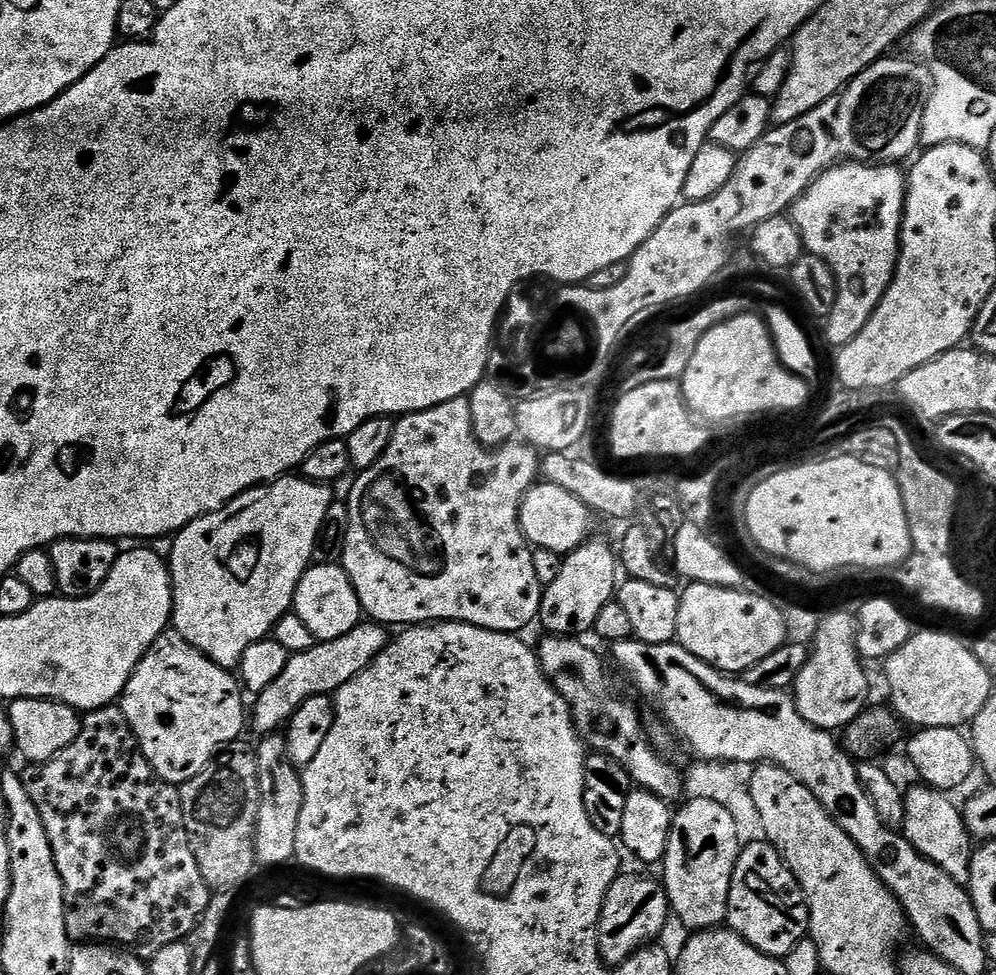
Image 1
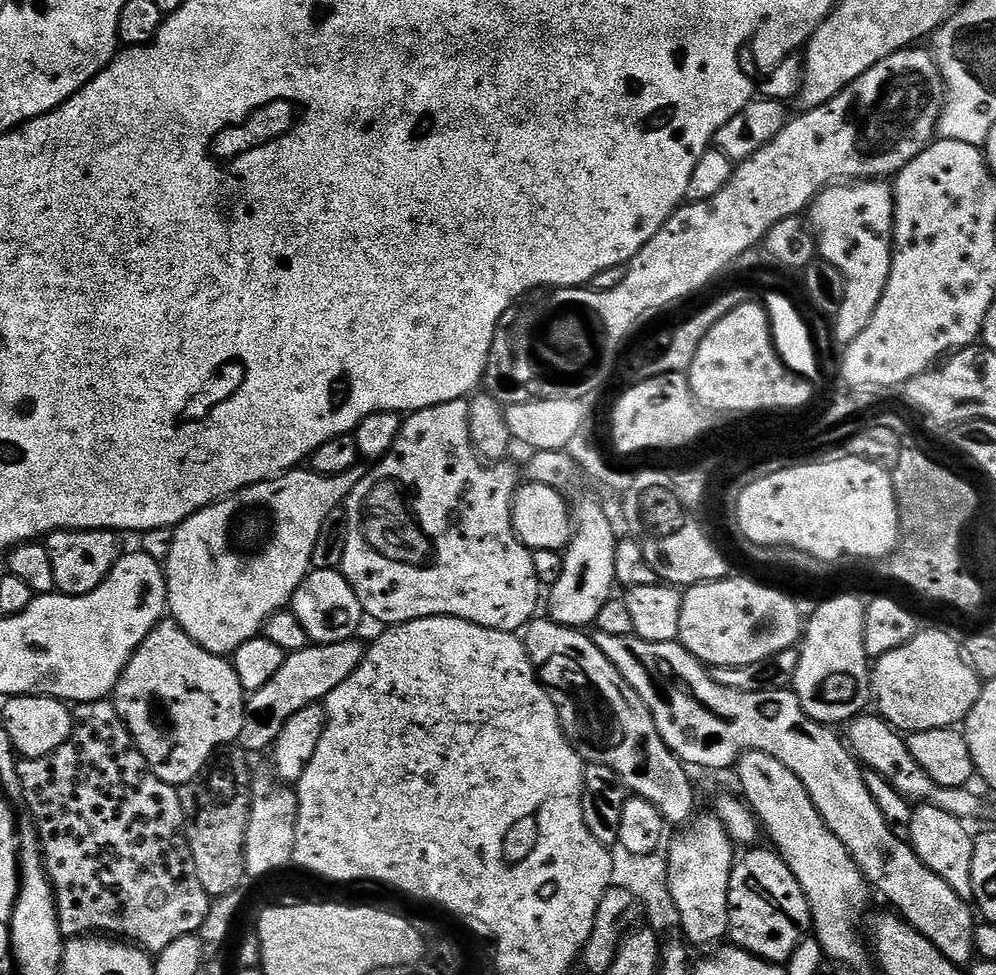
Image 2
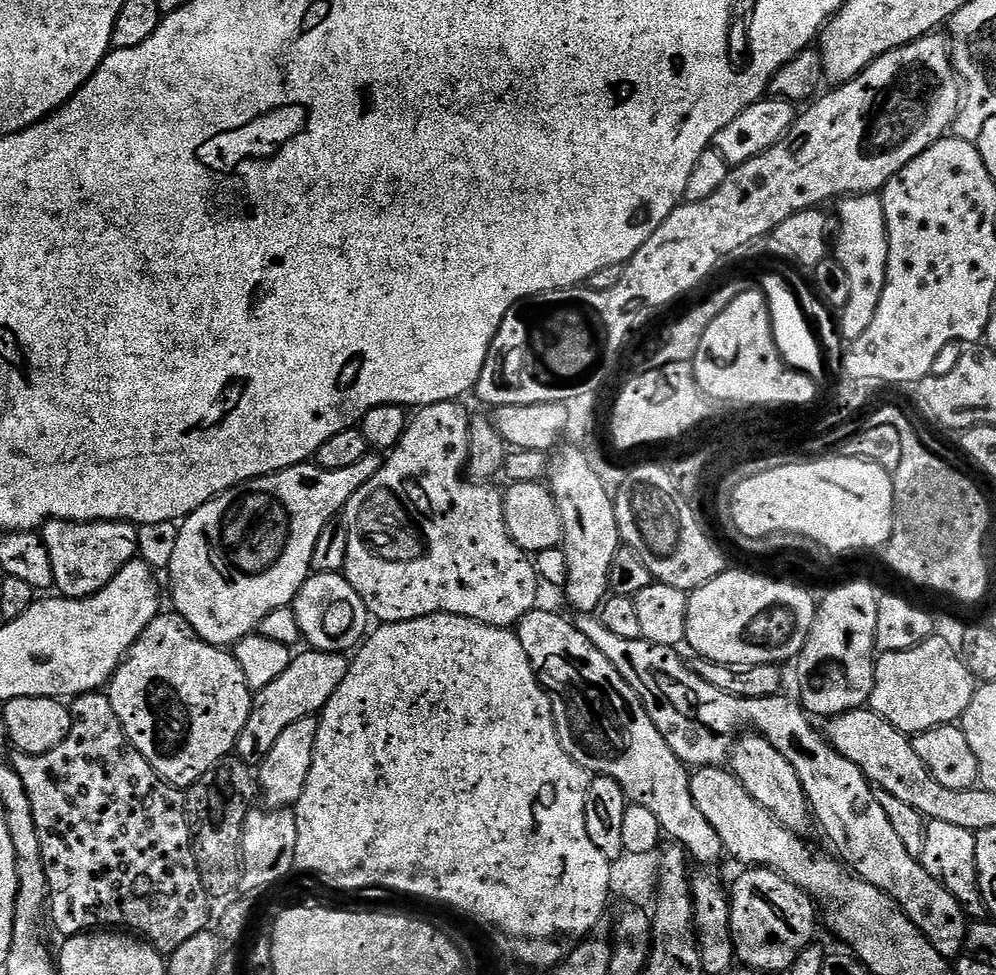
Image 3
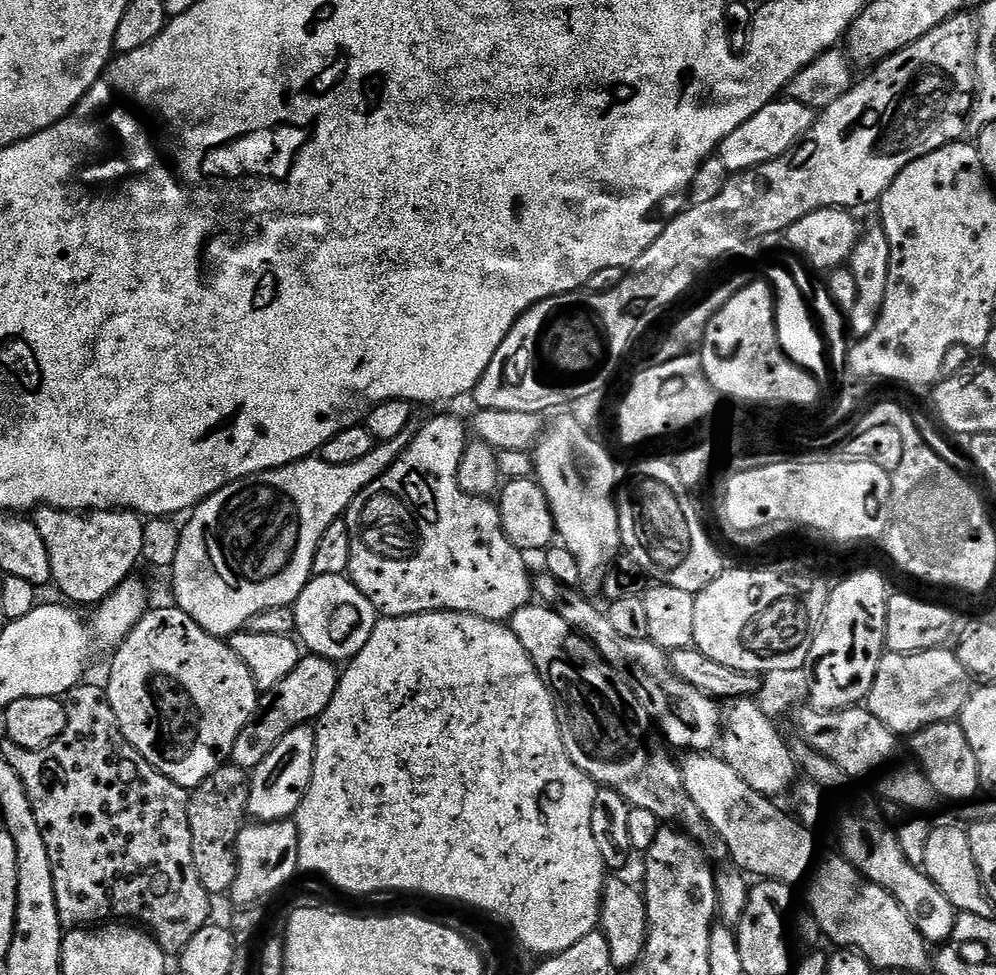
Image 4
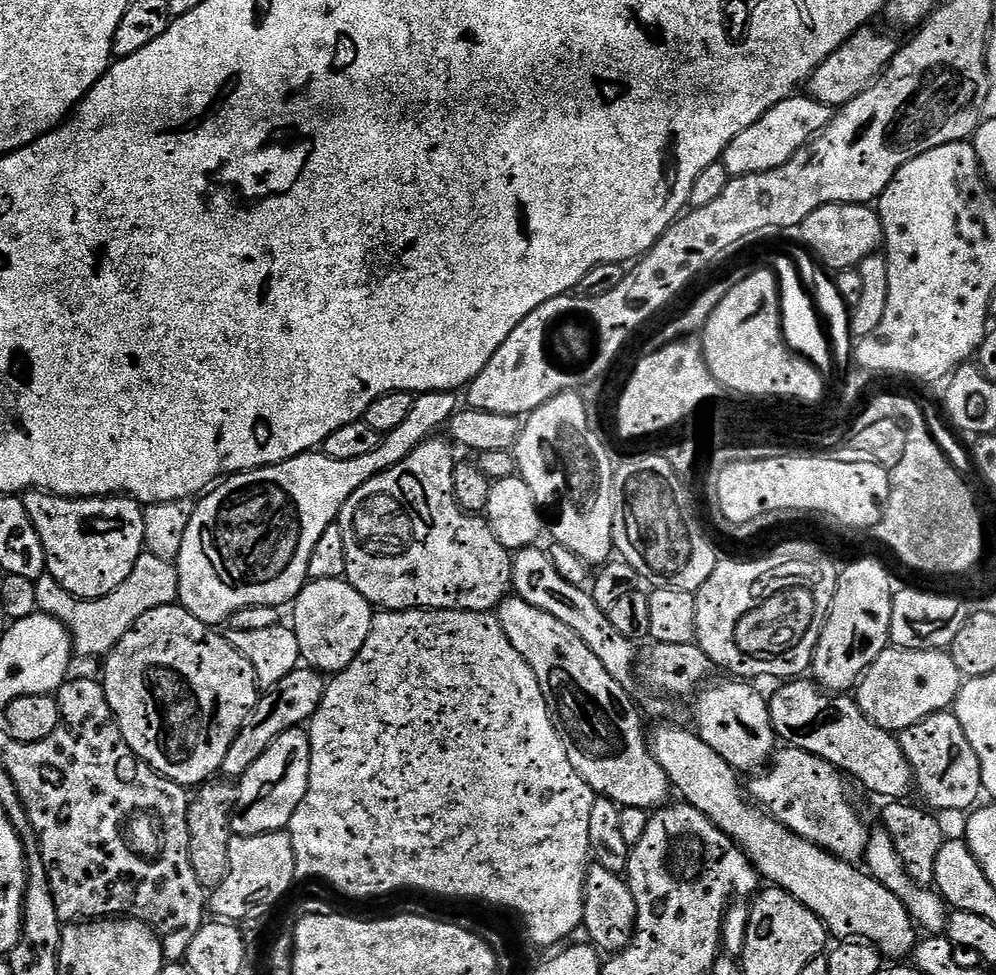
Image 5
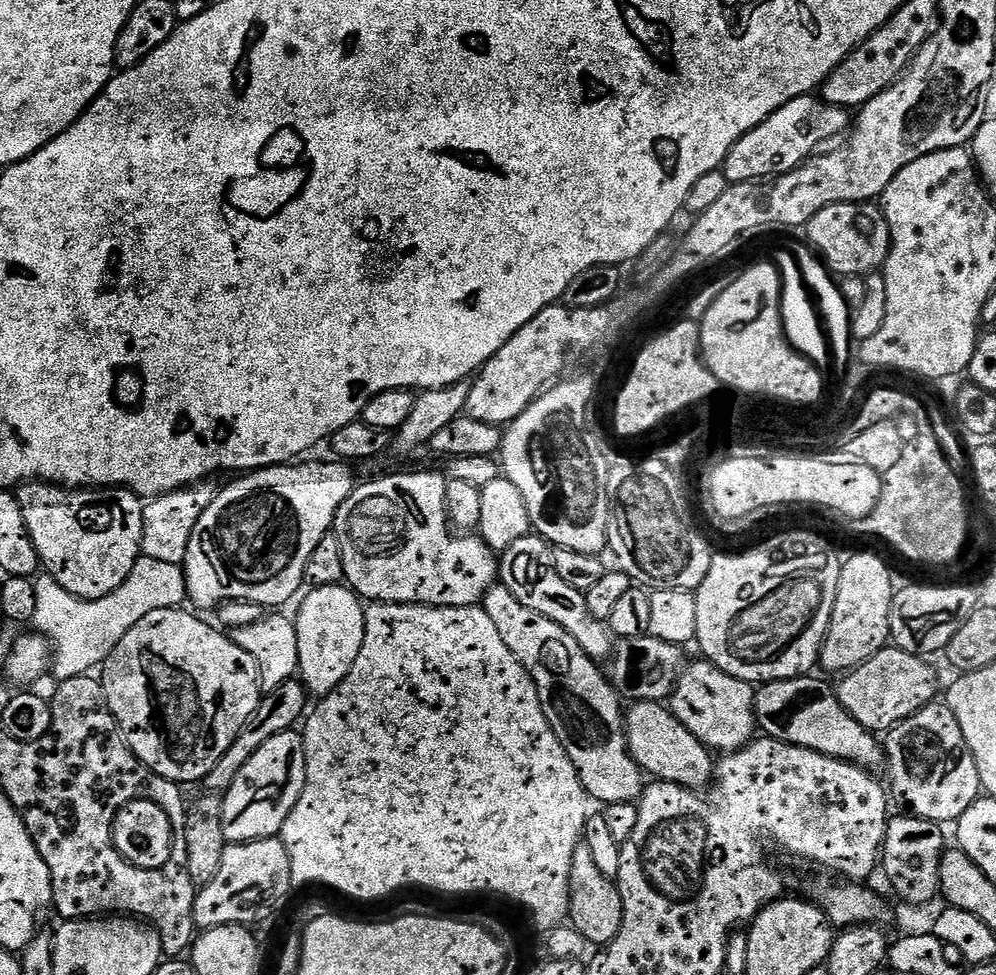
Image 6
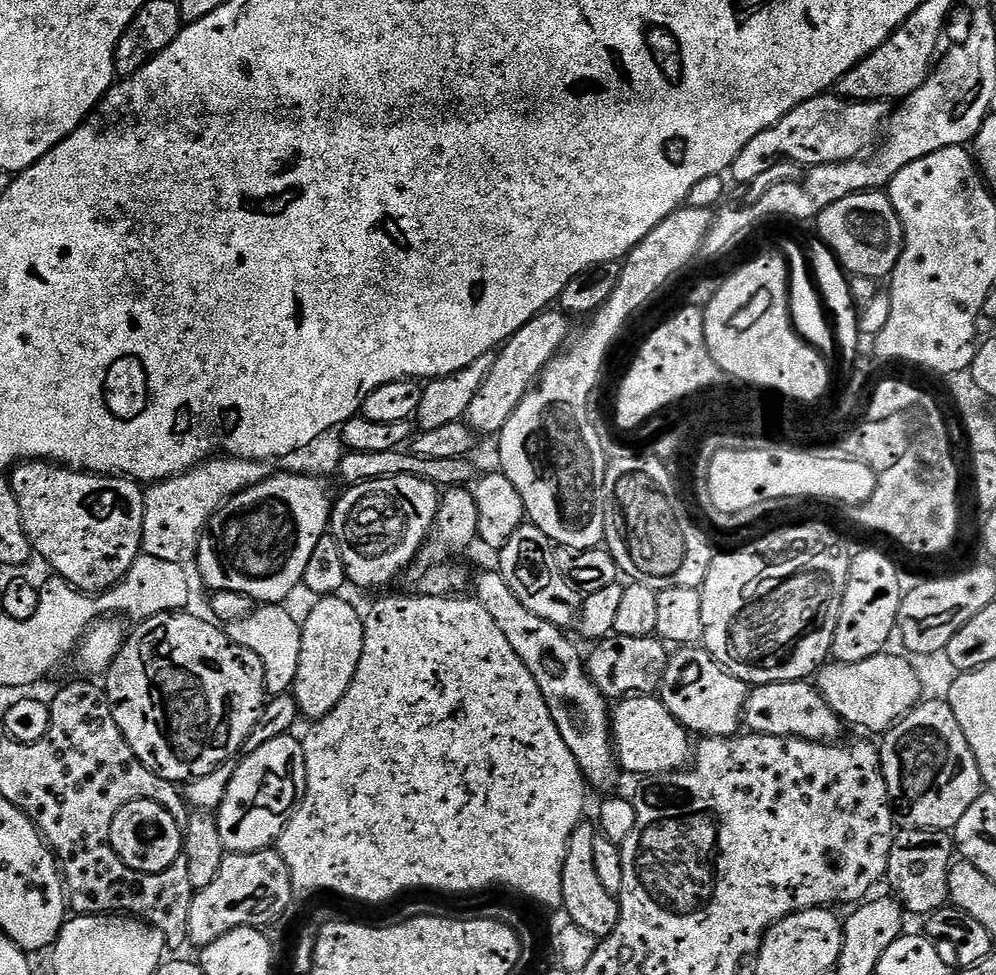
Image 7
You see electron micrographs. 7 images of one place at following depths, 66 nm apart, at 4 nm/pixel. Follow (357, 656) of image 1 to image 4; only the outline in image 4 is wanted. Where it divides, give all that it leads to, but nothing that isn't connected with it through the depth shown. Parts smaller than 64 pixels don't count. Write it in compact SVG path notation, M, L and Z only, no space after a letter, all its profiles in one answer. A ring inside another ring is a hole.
M311 654L301 655L298 666L294 666L294 670L290 670L290 674L286 674L286 678L282 678L274 690L259 697L256 713L234 742L231 763L245 770L256 769L268 757L270 750L274 750L276 743L290 734L290 730L319 721L326 706L330 706L339 681L340 672L333 661Z

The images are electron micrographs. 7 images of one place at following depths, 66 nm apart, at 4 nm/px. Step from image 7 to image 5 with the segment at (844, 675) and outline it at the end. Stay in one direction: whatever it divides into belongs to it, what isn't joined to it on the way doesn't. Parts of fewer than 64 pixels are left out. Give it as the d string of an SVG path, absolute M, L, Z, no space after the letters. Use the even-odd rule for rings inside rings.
M890 646L868 667L854 689L854 699L870 722L899 734L927 716L949 711L955 705L961 683L958 666L954 666L954 658L947 651L919 652Z

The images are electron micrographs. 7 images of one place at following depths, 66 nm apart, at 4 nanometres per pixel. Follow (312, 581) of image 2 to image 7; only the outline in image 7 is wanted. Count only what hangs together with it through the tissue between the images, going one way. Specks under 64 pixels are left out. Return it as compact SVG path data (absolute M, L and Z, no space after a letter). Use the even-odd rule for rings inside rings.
M343 595L326 596L315 601L316 605L308 612L308 617L303 617L300 633L302 634L302 654L298 658L298 674L292 683L290 692L296 698L296 707L301 713L309 716L309 721L321 720L350 690L350 682L358 670L358 662L362 658L364 645L364 622L361 613L356 613L356 608L348 600L343 600Z

